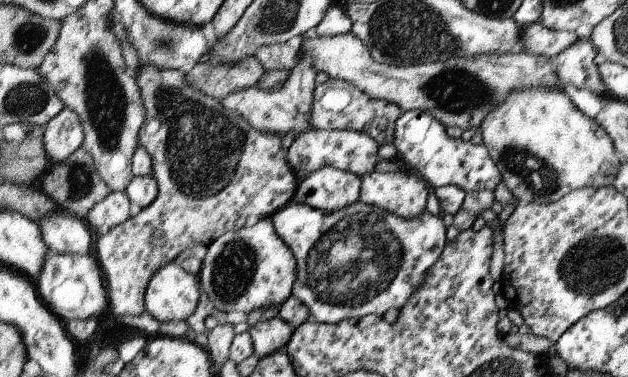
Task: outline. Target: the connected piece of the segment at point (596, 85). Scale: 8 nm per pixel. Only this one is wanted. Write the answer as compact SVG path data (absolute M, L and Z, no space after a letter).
M580 39L557 55L555 74L561 87L568 90L584 89L600 96L611 95L600 80L599 66L594 64L598 52L592 40Z

